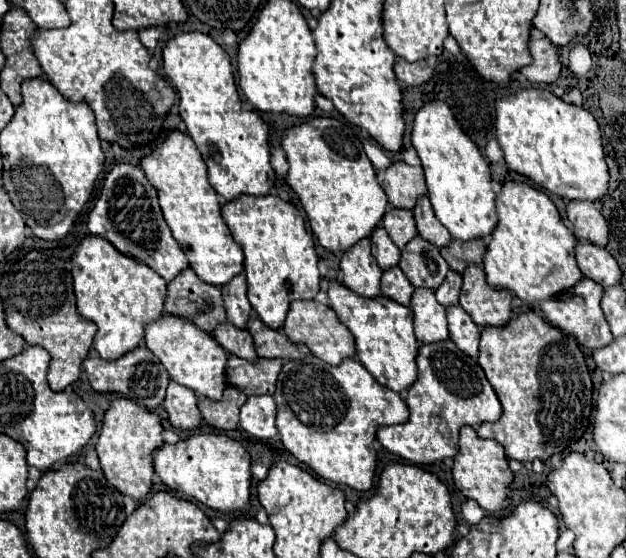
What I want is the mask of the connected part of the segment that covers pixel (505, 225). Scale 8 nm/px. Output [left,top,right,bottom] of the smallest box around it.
[482,181,582,301]

